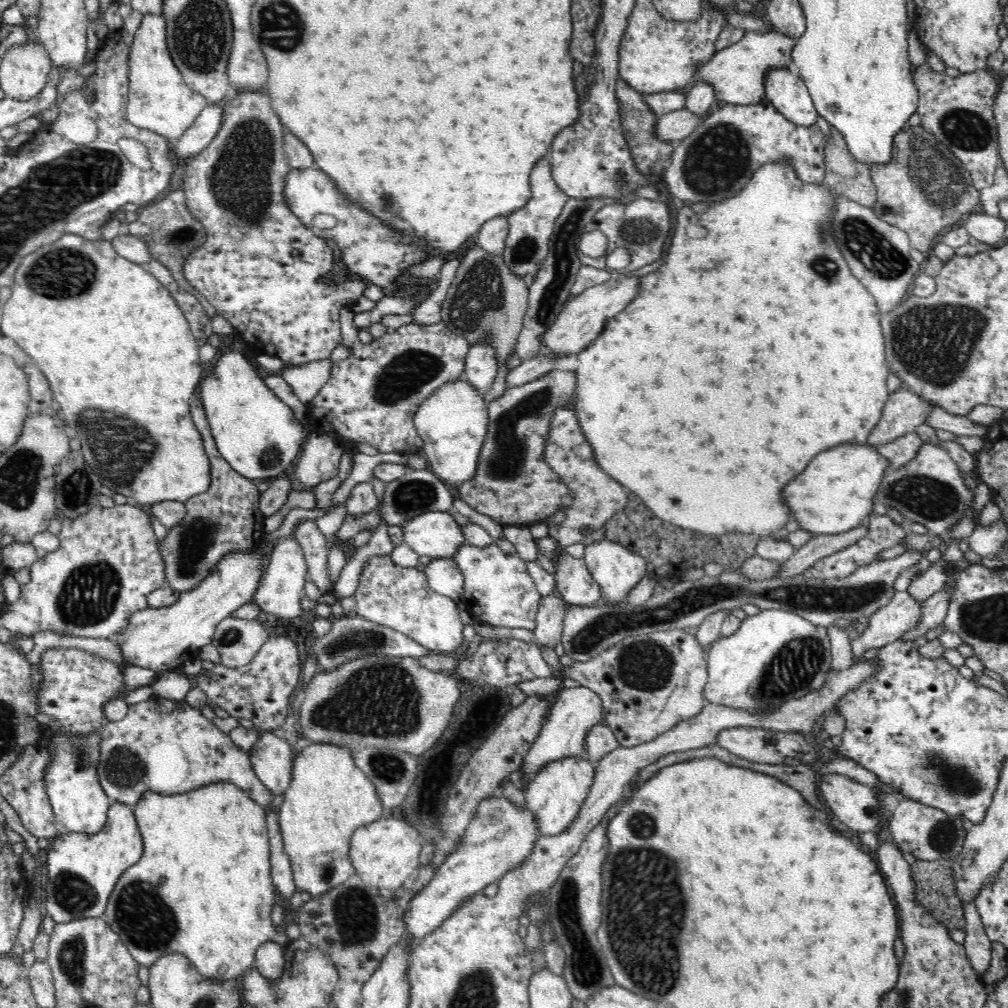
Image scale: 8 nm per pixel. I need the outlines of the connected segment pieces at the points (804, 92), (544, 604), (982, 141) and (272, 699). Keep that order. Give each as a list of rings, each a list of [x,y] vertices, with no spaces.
[[[768,68],[763,73],[765,98],[789,122],[798,126],[817,125],[819,117],[804,81],[788,68]]]
[[[554,594],[552,597],[540,596],[539,612],[536,613],[536,628],[534,630],[537,643],[546,648],[556,648],[561,642],[563,618],[568,605]]]
[[[924,63],[914,67],[911,78],[914,79],[915,110],[920,115],[921,126],[962,161],[974,188],[982,190],[992,186],[1000,163],[998,124],[992,111],[994,96],[998,94],[998,77],[994,77],[990,70],[976,70],[952,77],[945,71],[934,71],[928,63]]]
[[[268,636],[250,664],[240,668],[215,664],[213,669],[202,669],[196,675],[196,684],[212,706],[226,710],[234,718],[250,720],[260,732],[280,728],[288,714],[292,692],[300,684],[300,654],[296,645],[286,636]]]

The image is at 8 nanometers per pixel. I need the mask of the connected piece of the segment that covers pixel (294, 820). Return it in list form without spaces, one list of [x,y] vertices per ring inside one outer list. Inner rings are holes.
[[[310,742],[301,746],[294,760],[292,760],[290,788],[284,792],[284,795],[286,795],[286,800],[280,806],[280,830],[282,830],[282,838],[284,838],[284,850],[288,854],[289,861],[292,862],[292,873],[294,874],[294,882],[296,882],[296,890],[310,892],[312,897],[315,897],[328,892],[332,888],[338,887],[340,884],[346,882],[346,880],[357,875],[354,866],[351,864],[350,855],[348,855],[351,837],[354,835],[356,829],[361,828],[363,825],[371,824],[376,820],[381,820],[384,817],[382,815],[382,802],[380,801],[380,797],[378,797],[378,791],[376,791],[374,783],[366,778],[364,771],[360,771],[358,765],[354,763],[352,751],[349,748],[339,747],[330,743]]]

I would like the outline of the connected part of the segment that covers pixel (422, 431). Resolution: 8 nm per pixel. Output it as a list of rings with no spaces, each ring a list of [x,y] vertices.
[[[464,378],[446,383],[423,401],[412,421],[422,439],[421,450],[425,452],[427,468],[449,486],[477,474],[480,448],[488,428],[488,411],[482,394]]]

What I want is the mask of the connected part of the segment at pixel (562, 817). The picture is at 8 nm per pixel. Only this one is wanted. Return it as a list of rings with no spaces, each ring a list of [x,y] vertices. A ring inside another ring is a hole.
[[[581,756],[563,757],[562,760],[550,760],[527,781],[524,796],[528,808],[538,817],[542,835],[548,837],[562,835],[578,817],[579,809],[586,801],[590,786],[594,782],[594,762]]]

